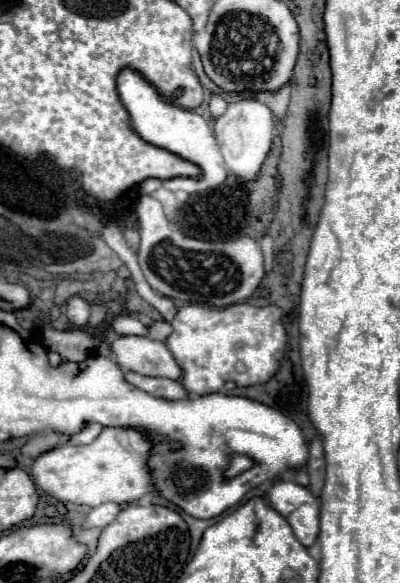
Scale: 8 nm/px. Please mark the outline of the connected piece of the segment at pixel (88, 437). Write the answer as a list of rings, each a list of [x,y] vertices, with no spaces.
[[[86,424],[86,426],[76,434],[76,436],[70,438],[70,442],[76,444],[76,446],[78,446],[78,444],[90,444],[98,434],[100,434],[98,424]]]

